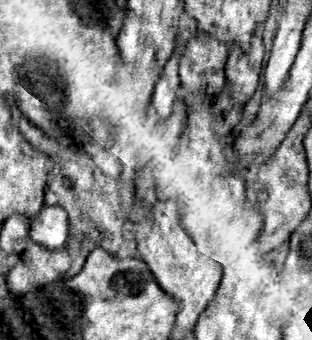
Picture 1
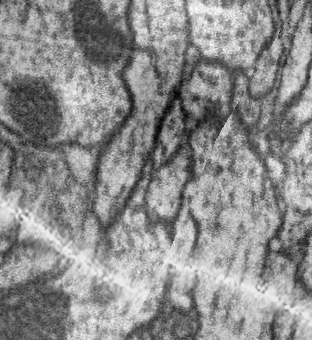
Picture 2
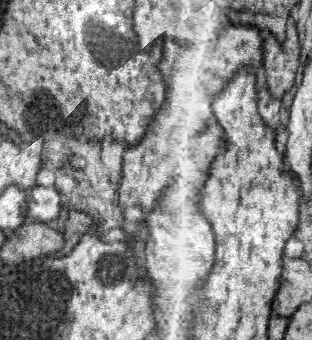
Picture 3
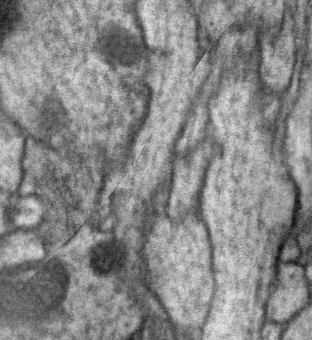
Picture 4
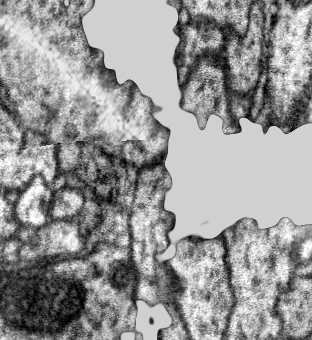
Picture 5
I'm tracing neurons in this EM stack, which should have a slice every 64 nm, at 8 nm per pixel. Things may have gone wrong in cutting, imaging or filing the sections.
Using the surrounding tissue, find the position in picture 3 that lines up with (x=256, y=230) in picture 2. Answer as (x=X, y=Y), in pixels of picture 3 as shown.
(x=273, y=236)

